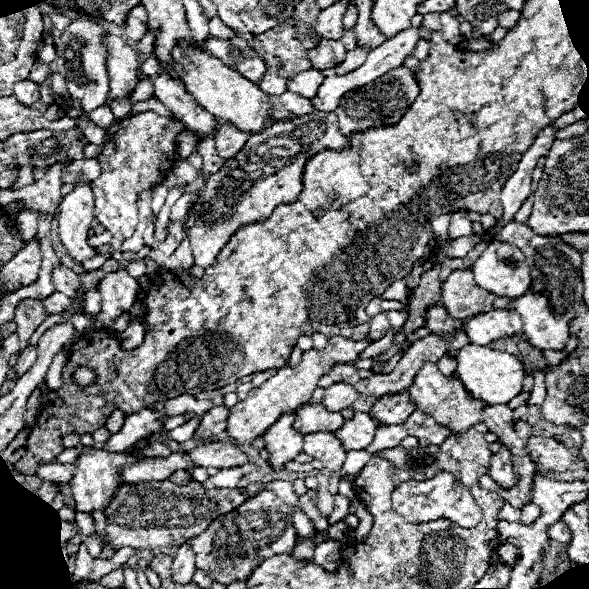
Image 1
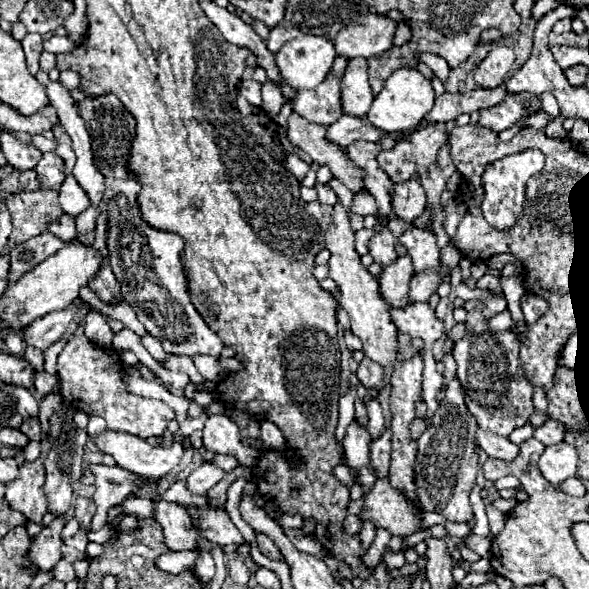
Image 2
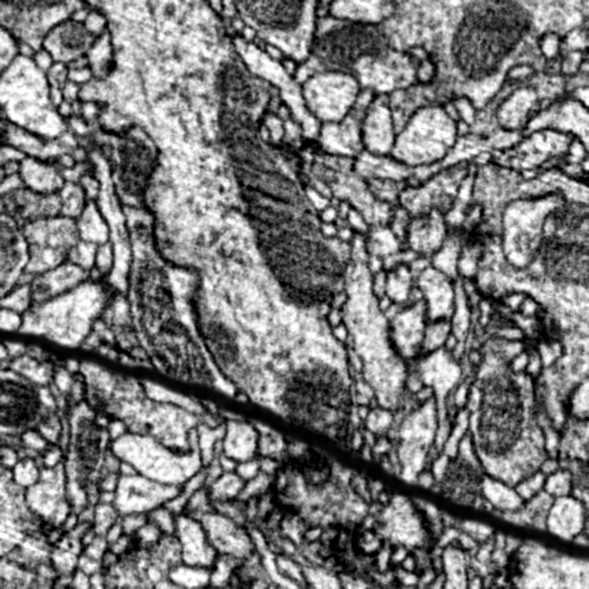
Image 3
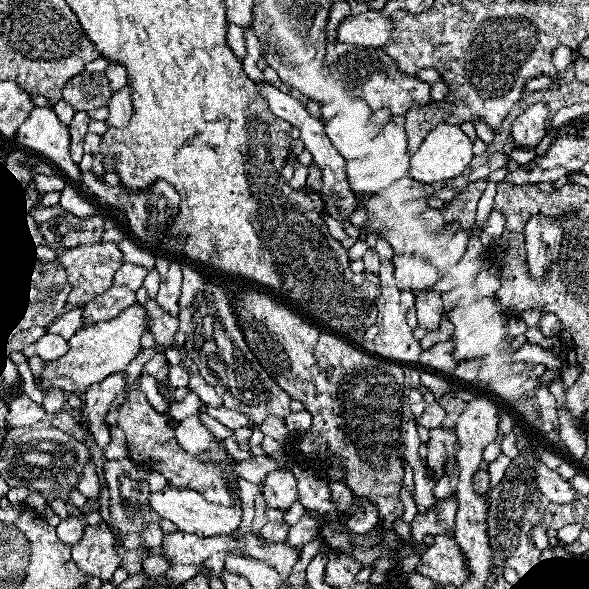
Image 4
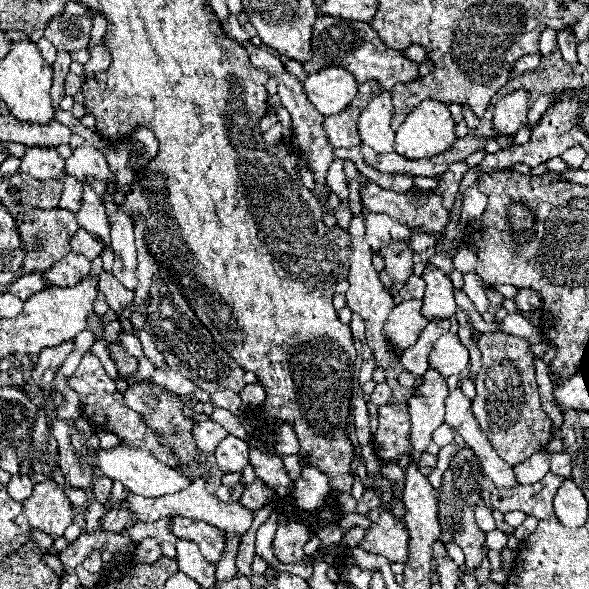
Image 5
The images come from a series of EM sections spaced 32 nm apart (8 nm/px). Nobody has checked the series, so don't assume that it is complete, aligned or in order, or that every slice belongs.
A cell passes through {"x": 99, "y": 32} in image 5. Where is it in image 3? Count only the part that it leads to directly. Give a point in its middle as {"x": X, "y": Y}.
{"x": 96, "y": 23}

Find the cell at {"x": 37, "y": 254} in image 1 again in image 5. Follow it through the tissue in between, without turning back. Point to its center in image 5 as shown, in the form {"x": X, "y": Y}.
{"x": 190, "y": 563}

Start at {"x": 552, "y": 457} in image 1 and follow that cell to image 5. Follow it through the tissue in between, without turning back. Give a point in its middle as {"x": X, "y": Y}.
{"x": 511, "y": 114}

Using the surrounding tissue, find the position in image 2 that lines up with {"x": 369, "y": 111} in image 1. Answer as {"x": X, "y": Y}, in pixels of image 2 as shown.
{"x": 118, "y": 145}

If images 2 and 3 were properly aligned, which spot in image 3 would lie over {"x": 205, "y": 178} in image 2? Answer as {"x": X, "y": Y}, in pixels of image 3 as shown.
{"x": 226, "y": 210}

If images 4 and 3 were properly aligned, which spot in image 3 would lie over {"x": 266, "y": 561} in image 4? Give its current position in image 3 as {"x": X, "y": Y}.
{"x": 221, "y": 512}

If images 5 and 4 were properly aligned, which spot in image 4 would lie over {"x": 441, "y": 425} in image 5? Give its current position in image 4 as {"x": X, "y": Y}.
{"x": 493, "y": 440}

